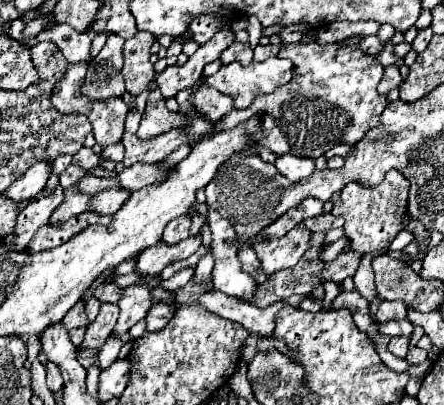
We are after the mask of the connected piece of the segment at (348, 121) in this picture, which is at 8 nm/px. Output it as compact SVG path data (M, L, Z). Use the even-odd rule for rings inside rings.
M348 39L346 43L354 45L320 45L316 41L306 45L284 45L278 57L292 59L296 81L286 83L274 93L256 97L252 105L244 111L234 109L234 113L228 113L224 121L220 119L218 123L208 123L202 117L192 117L190 127L186 131L170 131L166 135L158 135L146 141L138 139L134 133L124 133L124 167L130 167L134 163L156 163L184 143L194 143L198 141L198 137L208 135L210 131L232 129L254 115L264 115L262 133L256 135L256 143L276 155L290 153L298 157L316 159L338 143L358 143L366 135L366 131L378 125L380 115L388 105L388 99L376 91L384 67L372 55L360 51L356 47L356 39Z

